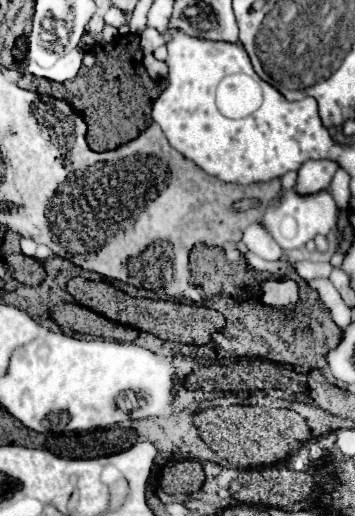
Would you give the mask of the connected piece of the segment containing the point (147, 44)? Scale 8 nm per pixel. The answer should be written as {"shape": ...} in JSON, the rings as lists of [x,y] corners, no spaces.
{"shape":[[[146,28],[140,38],[142,38],[140,46],[142,46],[142,50],[144,50],[146,54],[154,52],[158,46],[168,44],[168,36],[160,36],[160,32],[156,32],[156,28]]]}

